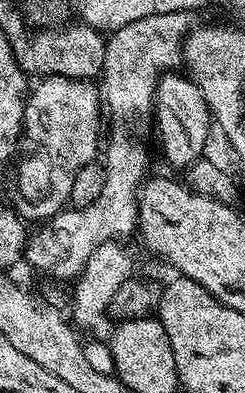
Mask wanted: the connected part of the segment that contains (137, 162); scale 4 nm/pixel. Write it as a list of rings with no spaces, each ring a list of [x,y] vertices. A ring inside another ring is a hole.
[[[126,140],[119,144],[105,145],[104,183],[102,195],[97,200],[85,205],[81,210],[63,210],[45,221],[38,233],[29,237],[24,253],[25,263],[36,273],[43,272],[46,276],[56,276],[69,281],[77,277],[88,258],[94,253],[103,238],[110,238],[114,227],[131,227],[132,215],[136,208],[138,193],[147,179],[146,171],[150,168],[150,156],[142,148],[130,148]]]

